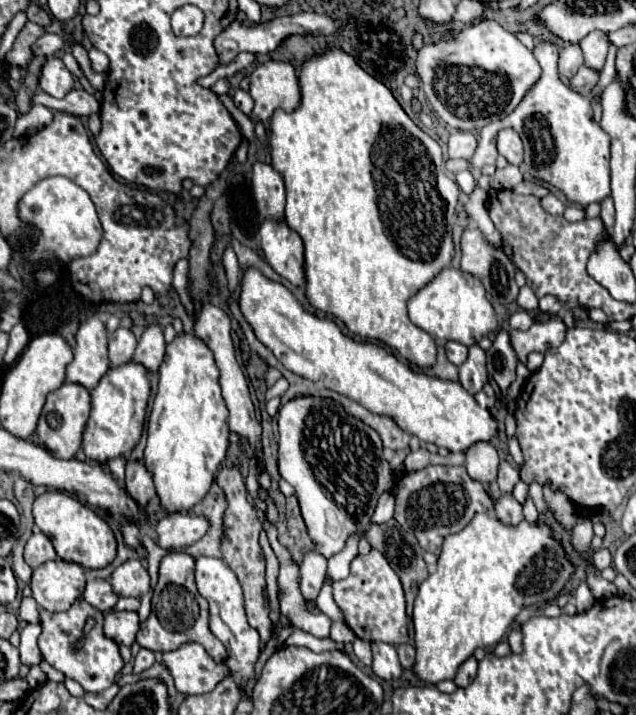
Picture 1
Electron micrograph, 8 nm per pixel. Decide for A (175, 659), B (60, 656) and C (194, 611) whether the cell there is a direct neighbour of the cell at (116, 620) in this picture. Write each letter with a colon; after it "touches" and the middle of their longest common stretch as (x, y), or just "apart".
A: apart
B: touches (106, 634)
C: touches (138, 631)

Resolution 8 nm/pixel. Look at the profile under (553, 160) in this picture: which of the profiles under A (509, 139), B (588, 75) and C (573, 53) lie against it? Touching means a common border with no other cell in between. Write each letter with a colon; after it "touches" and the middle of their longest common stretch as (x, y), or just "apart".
A: touches (520, 139)
B: touches (577, 91)
C: touches (558, 60)

